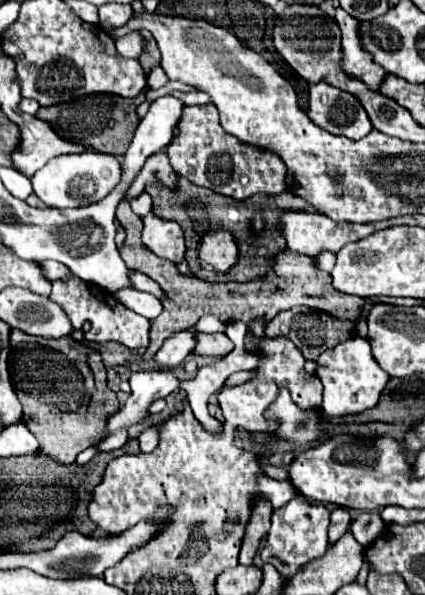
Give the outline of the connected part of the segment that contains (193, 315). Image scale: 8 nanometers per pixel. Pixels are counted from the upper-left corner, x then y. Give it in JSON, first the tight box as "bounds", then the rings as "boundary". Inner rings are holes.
{"bounds":[116,202,378,360],"boundary":[[[128,202],[118,204],[116,218],[128,232],[128,240],[126,240],[124,248],[120,250],[122,260],[126,262],[126,266],[132,268],[132,270],[148,274],[166,292],[166,298],[162,300],[164,310],[156,320],[152,320],[154,328],[150,328],[150,346],[146,348],[144,354],[132,356],[136,360],[138,358],[150,360],[170,334],[192,328],[198,322],[198,318],[204,316],[204,314],[214,314],[224,324],[230,324],[234,320],[242,320],[246,326],[250,326],[258,318],[264,320],[264,324],[268,324],[280,310],[286,310],[286,308],[292,308],[292,306],[298,306],[298,304],[306,304],[310,308],[324,310],[330,316],[334,314],[334,318],[352,320],[354,324],[358,324],[360,314],[368,316],[370,308],[378,304],[372,298],[358,298],[358,296],[350,296],[350,294],[342,294],[342,292],[338,294],[332,288],[332,276],[328,272],[320,270],[310,256],[302,256],[302,254],[290,252],[290,250],[278,252],[276,262],[270,268],[270,272],[266,272],[266,276],[262,276],[258,280],[252,280],[252,282],[244,282],[244,284],[242,282],[218,282],[218,284],[212,284],[212,282],[200,280],[196,276],[184,276],[184,274],[180,274],[180,270],[174,264],[158,258],[156,254],[152,254],[142,244],[140,236],[142,236],[144,224],[142,224],[142,218],[138,218],[132,212]]]}

